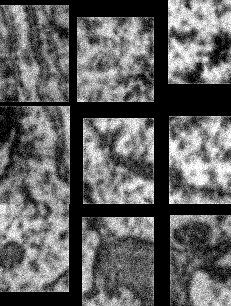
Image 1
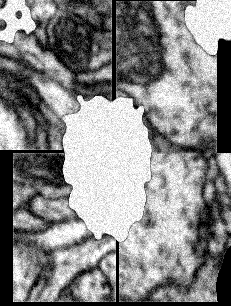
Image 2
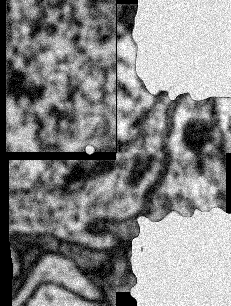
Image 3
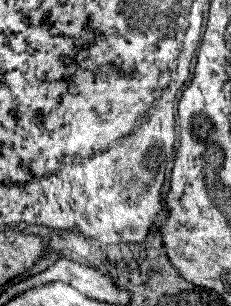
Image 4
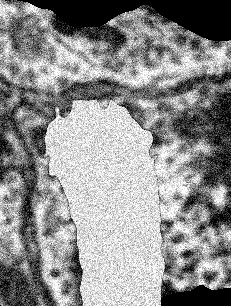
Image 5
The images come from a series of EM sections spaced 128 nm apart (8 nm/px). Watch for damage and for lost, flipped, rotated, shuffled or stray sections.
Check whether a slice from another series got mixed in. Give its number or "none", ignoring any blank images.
2

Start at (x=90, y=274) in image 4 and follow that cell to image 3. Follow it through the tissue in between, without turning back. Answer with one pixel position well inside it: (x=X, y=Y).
(x=52, y=267)

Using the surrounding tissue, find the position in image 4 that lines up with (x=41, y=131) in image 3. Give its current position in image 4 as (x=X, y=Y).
(x=31, y=125)

